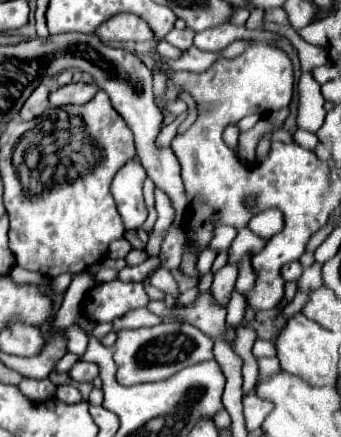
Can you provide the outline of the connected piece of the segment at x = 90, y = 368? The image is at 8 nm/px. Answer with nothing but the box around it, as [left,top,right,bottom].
[67,362,99,382]

